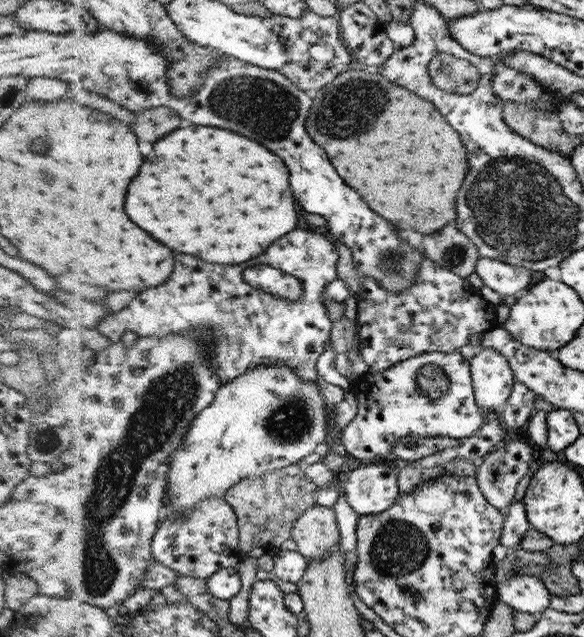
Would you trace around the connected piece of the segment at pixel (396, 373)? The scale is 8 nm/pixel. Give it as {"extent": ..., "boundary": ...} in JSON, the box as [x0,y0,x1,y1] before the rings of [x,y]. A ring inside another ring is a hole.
{"extent":[340,351,484,462],"boundary":[[[460,351],[450,354],[427,353],[395,364],[385,372],[368,371],[350,383],[349,390],[356,396],[358,406],[353,420],[343,429],[340,442],[347,452],[363,462],[383,460],[391,448],[391,440],[419,437],[455,438],[471,437],[480,430],[484,422],[484,412],[476,402],[473,388],[471,361],[463,357]],[[427,364],[437,364],[449,378],[449,389],[441,397],[429,397],[419,391],[417,372]]]}

